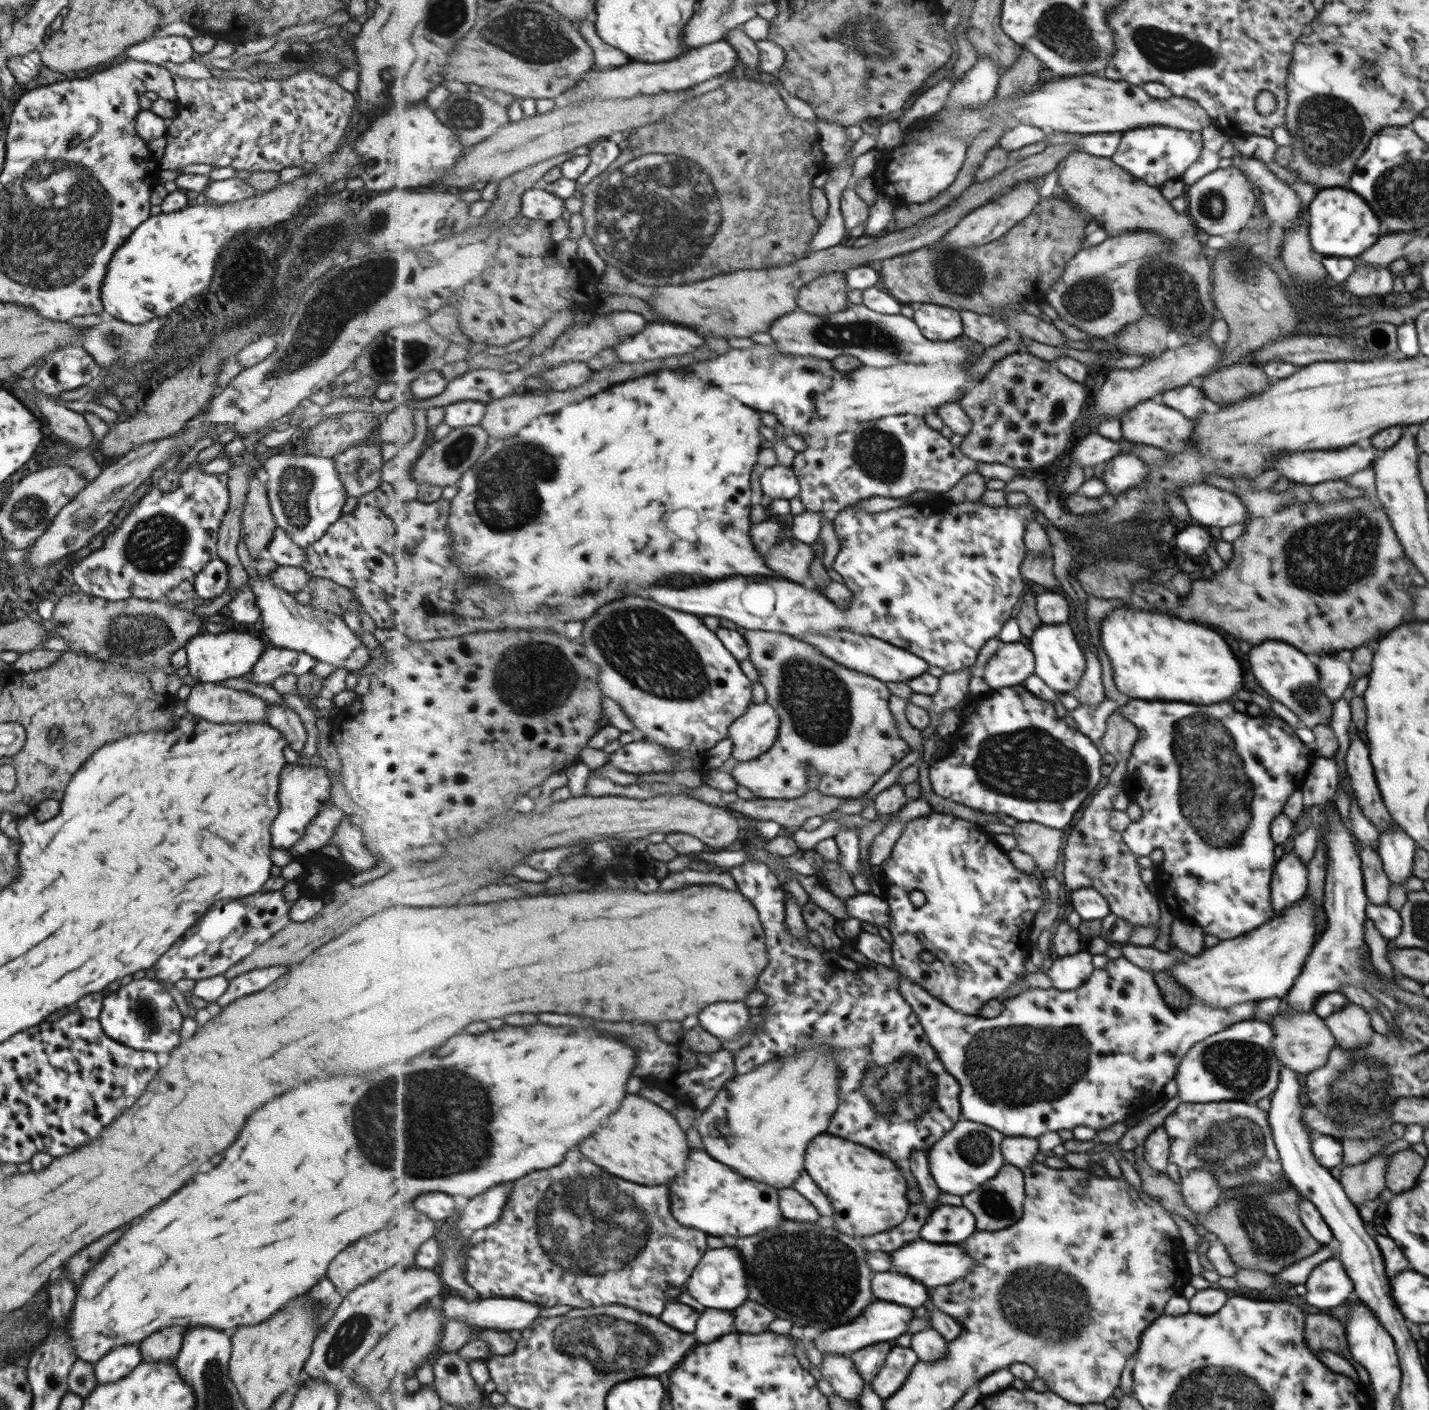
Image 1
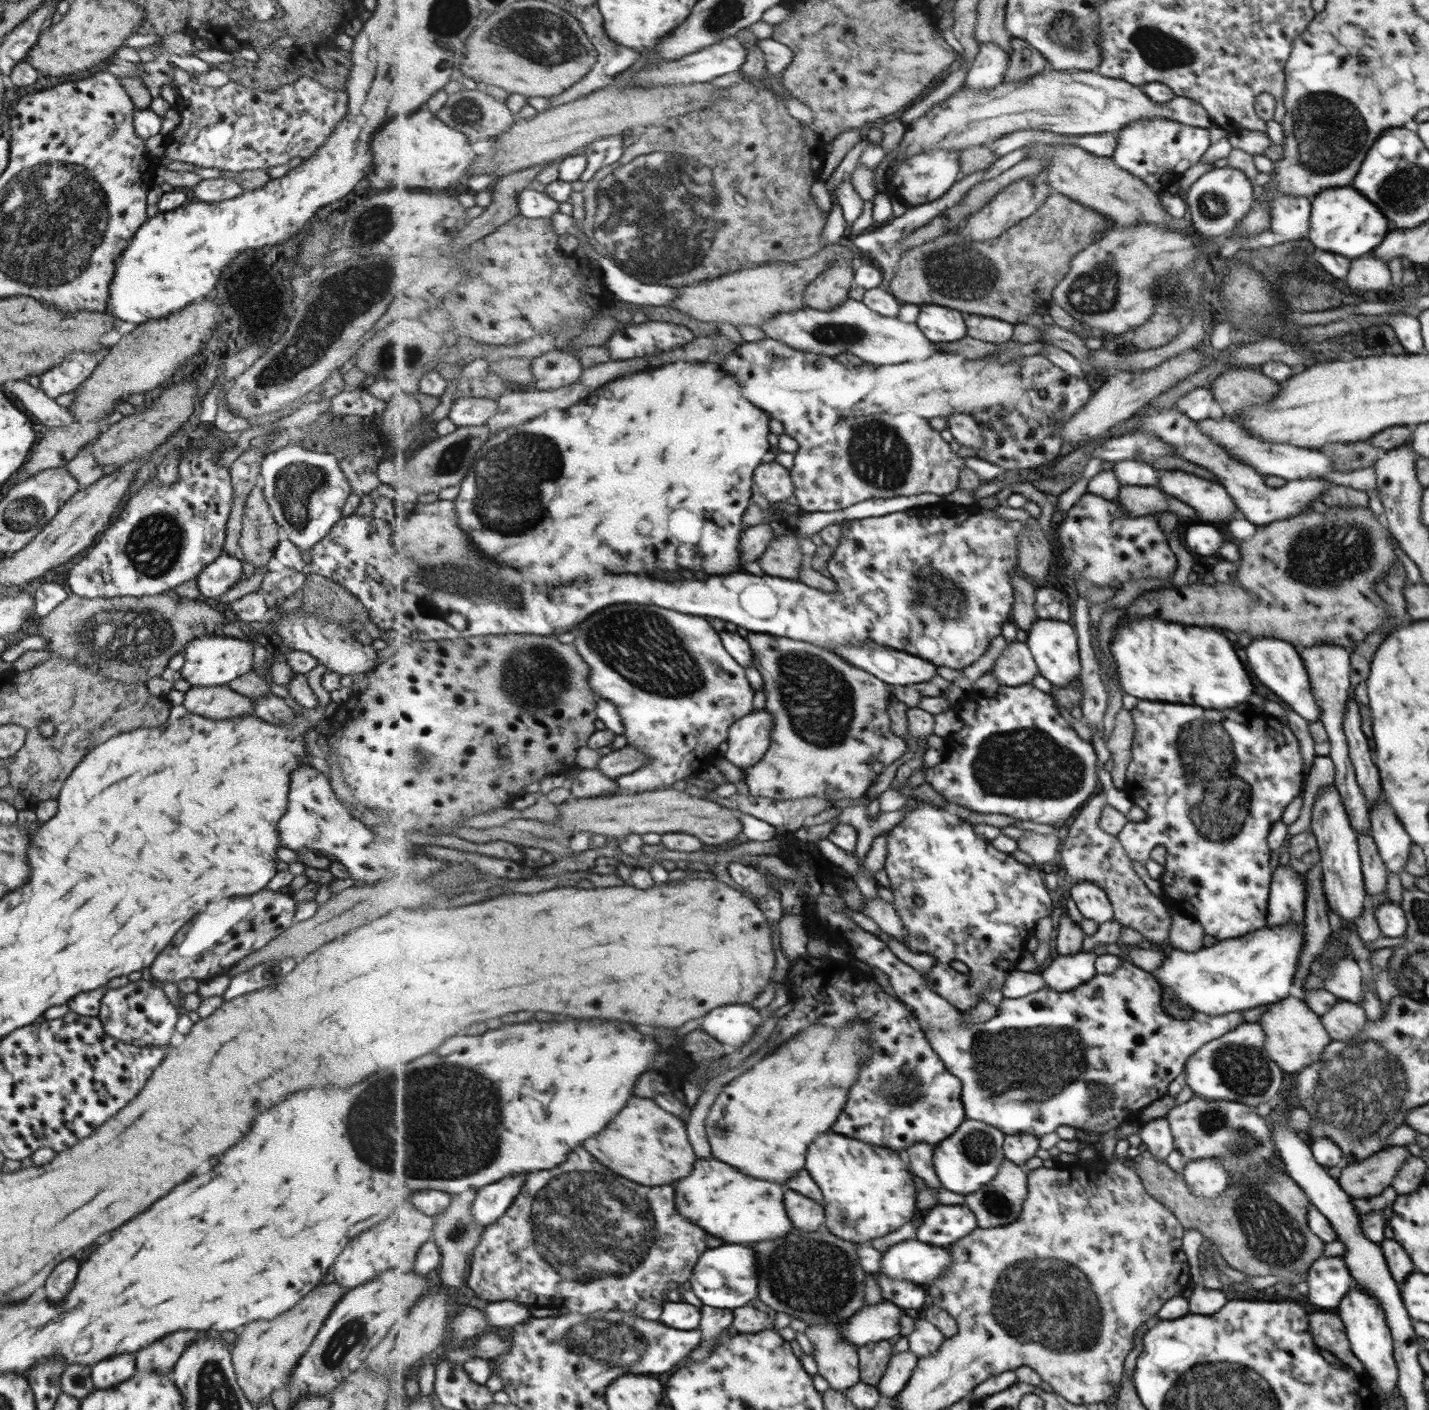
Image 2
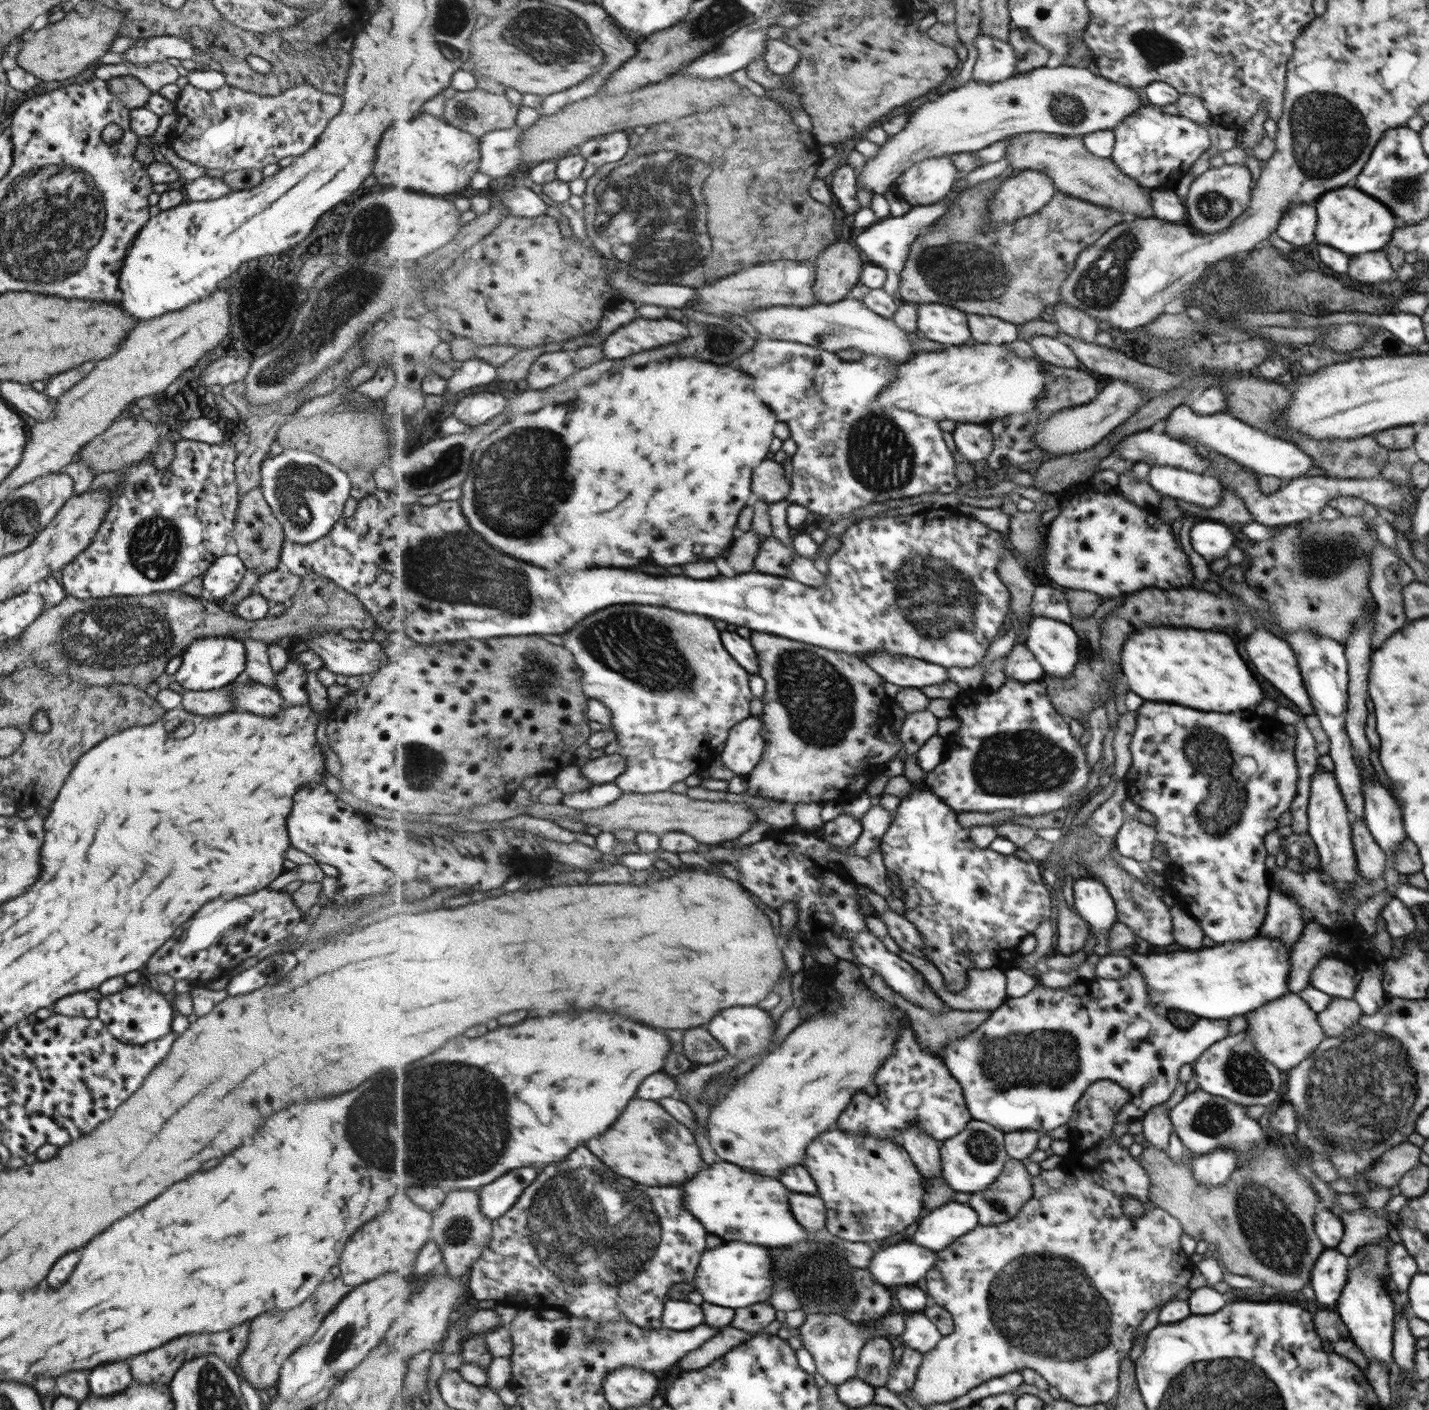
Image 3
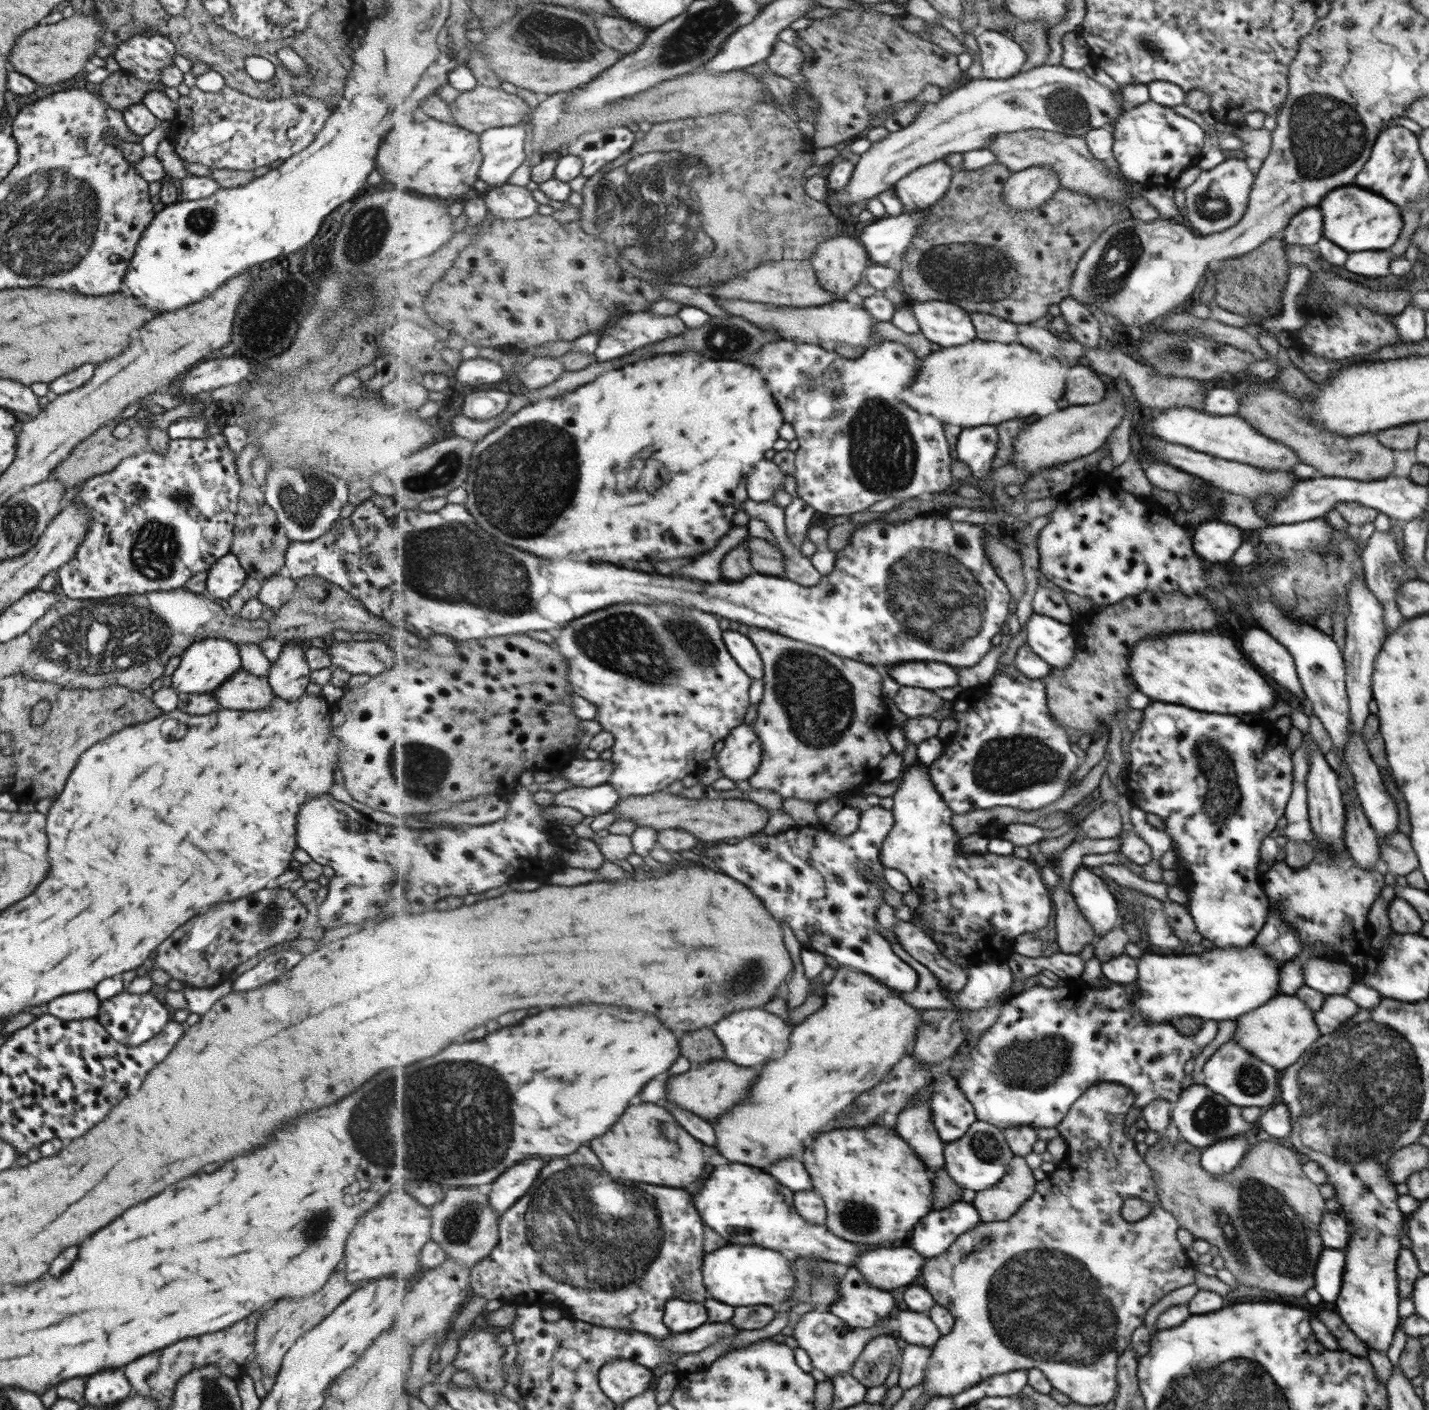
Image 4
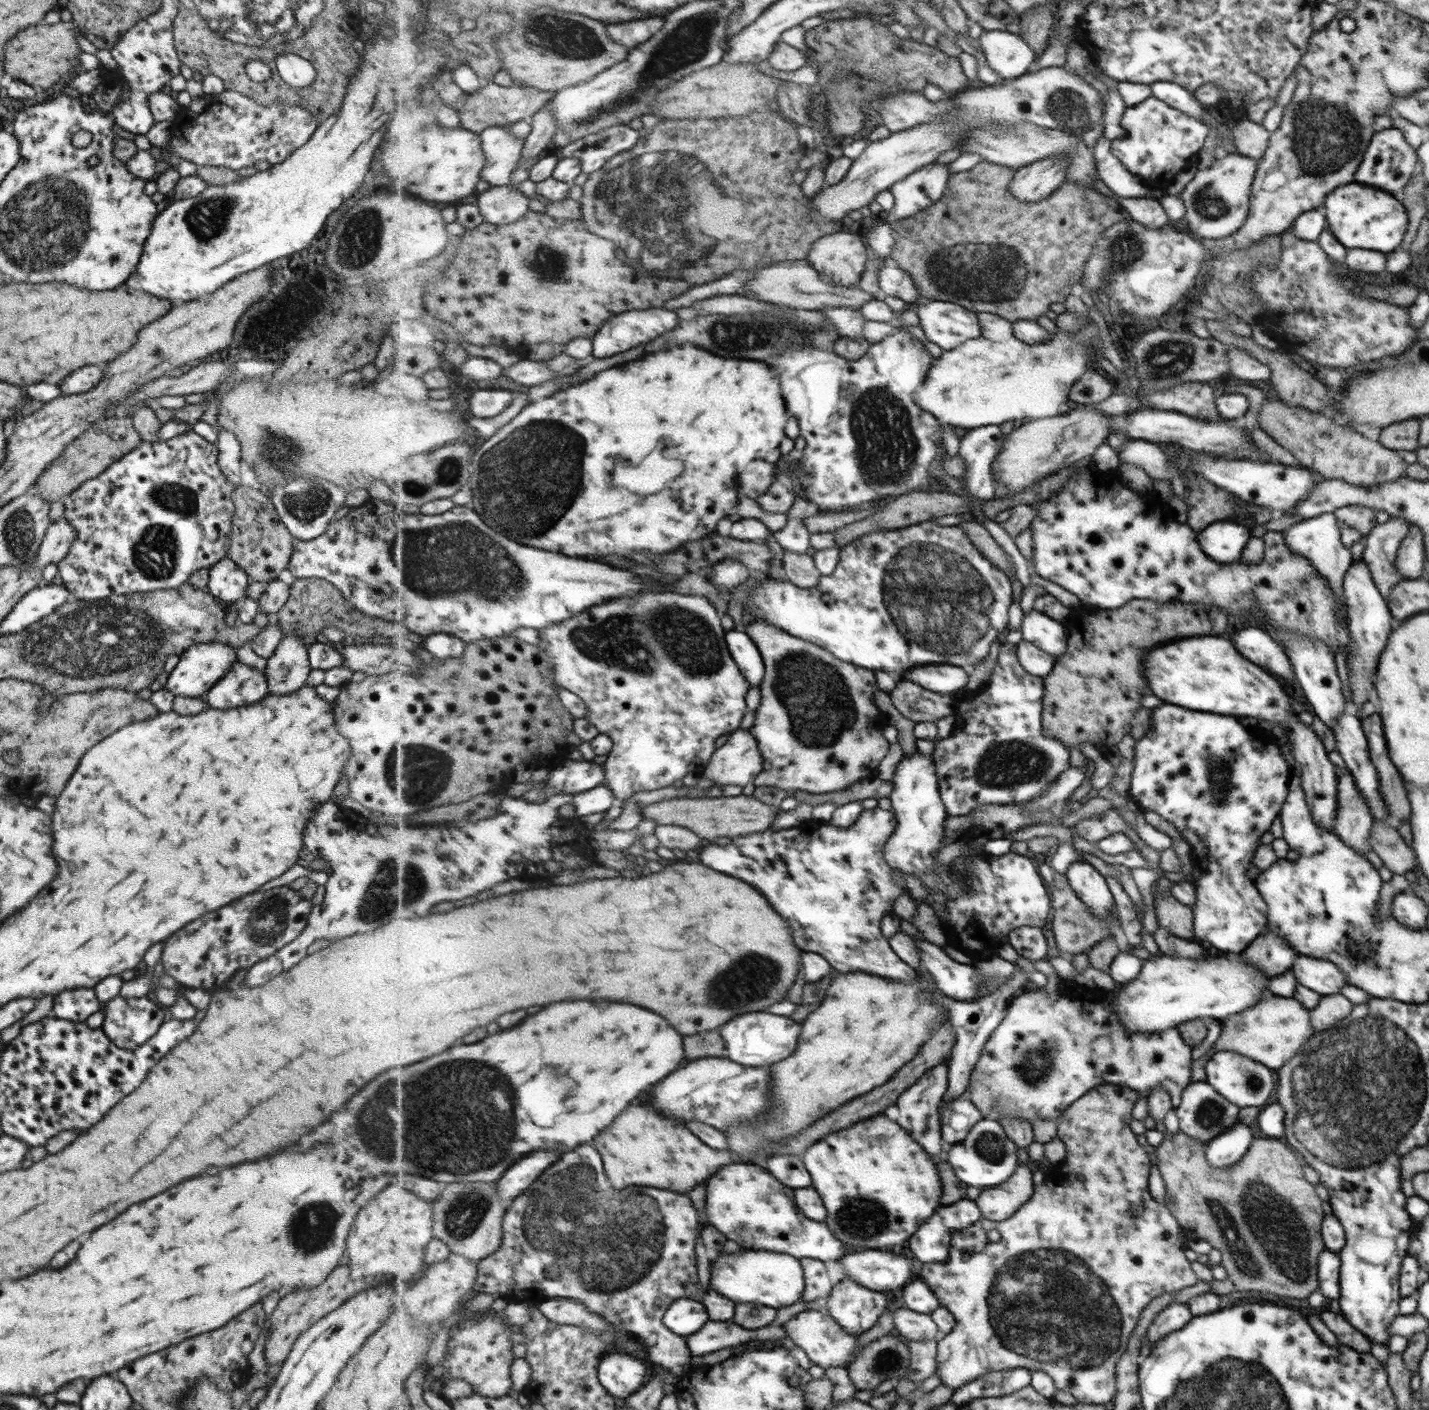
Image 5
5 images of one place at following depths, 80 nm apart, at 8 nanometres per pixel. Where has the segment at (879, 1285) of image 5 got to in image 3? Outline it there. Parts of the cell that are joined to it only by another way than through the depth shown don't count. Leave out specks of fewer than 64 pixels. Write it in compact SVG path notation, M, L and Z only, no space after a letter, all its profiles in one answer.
M897 1244L897 1246L891 1246L891 1248L885 1248L885 1250L877 1252L875 1260L871 1262L868 1270L875 1277L875 1281L885 1287L911 1286L919 1280L923 1280L923 1278L927 1279L929 1272L935 1268L937 1262L939 1262L939 1253L919 1248L917 1244Z

